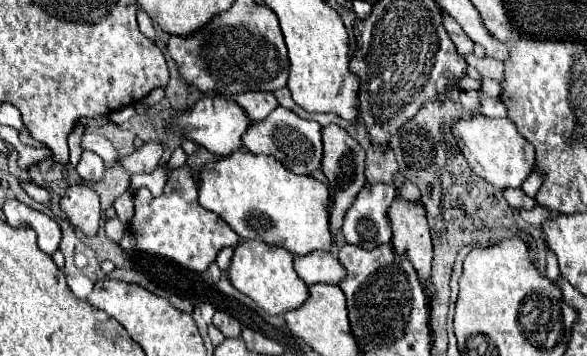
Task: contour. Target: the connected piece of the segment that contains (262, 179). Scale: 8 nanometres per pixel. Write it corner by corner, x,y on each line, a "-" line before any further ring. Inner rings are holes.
238,150
218,162
206,164
200,180
200,204
218,214
240,238
260,240
272,246
282,246
296,256
306,256
314,250
330,250
336,244
336,236
330,230
330,192
312,176
296,176
286,166
270,156
256,156
252,152

